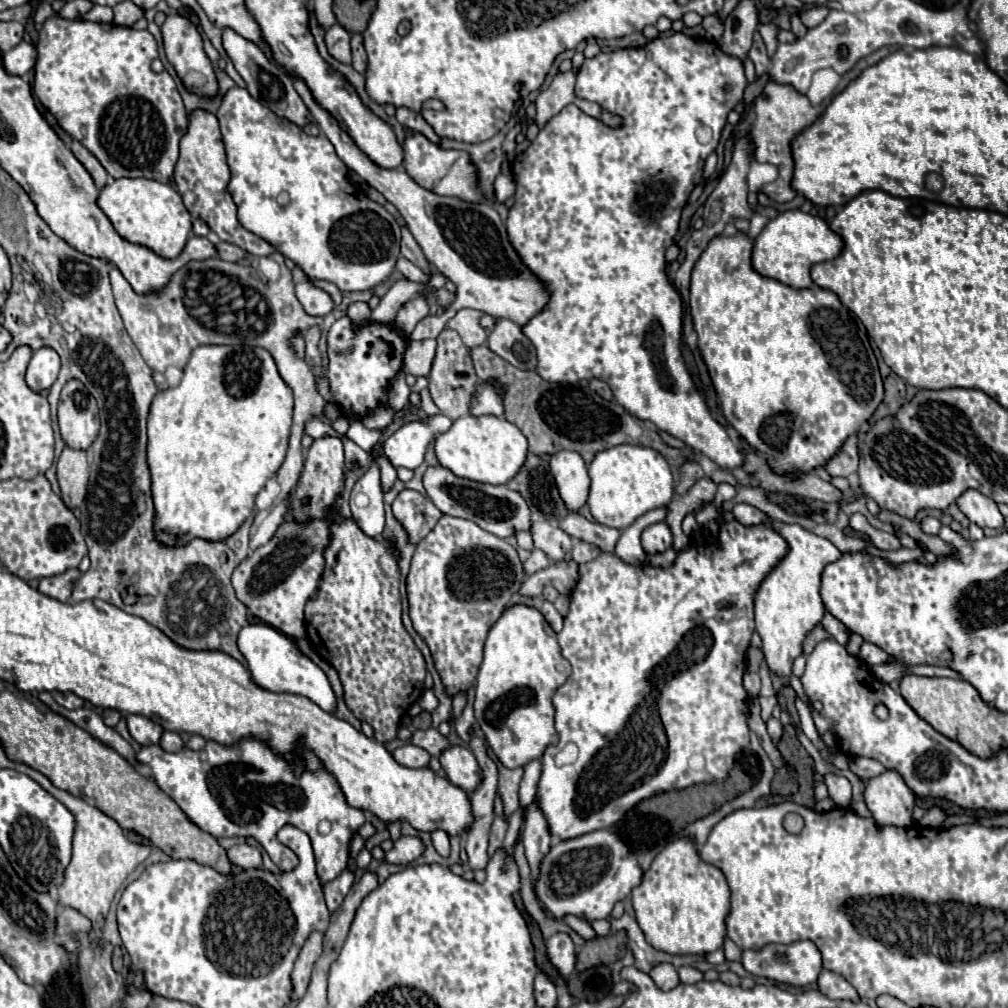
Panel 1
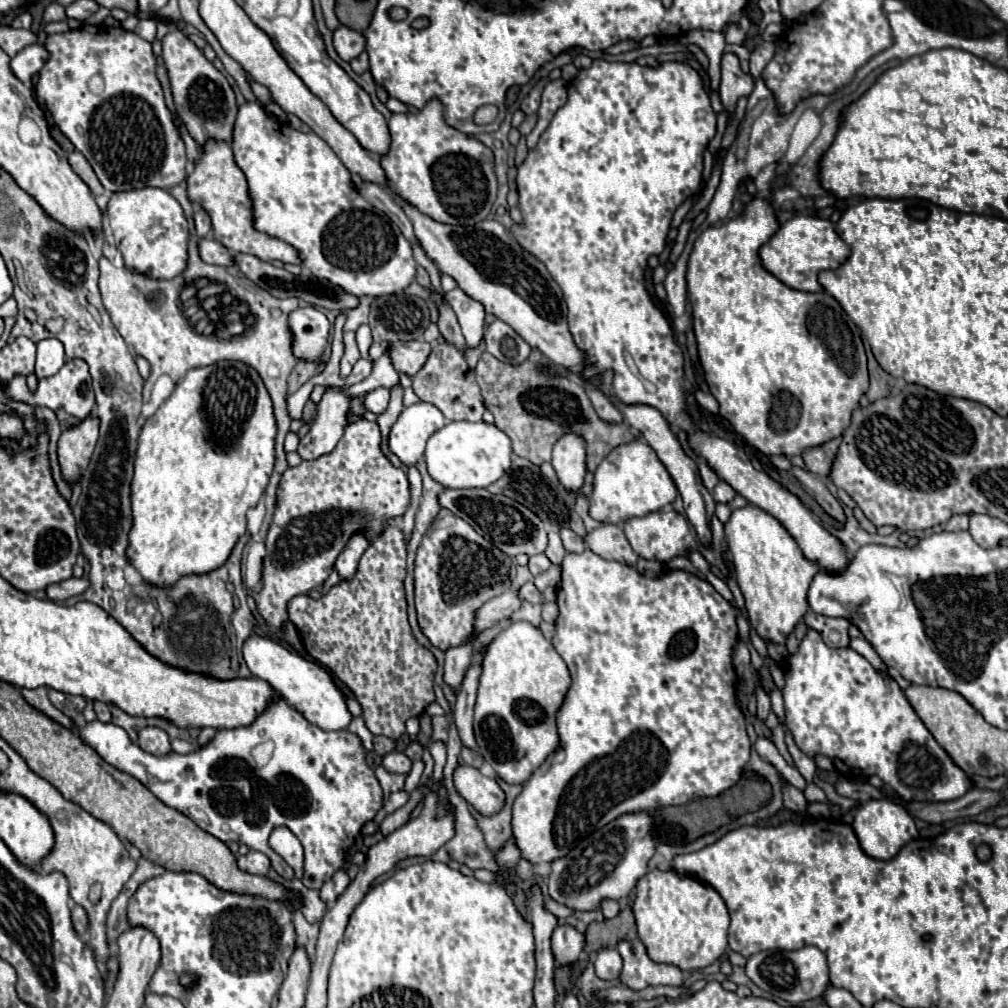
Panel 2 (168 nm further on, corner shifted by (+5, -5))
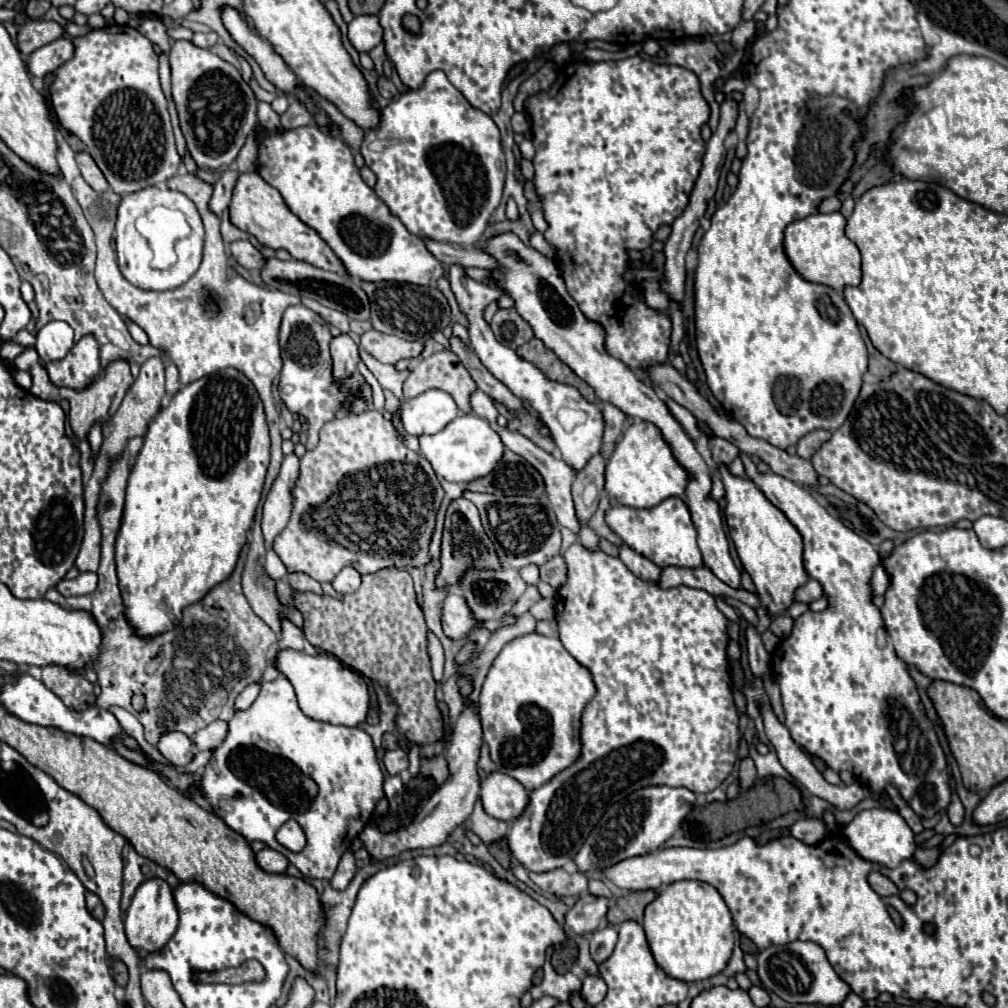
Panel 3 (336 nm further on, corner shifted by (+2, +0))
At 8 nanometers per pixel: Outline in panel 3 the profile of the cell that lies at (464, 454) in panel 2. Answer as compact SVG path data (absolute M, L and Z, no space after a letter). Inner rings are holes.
M460 414L444 430L436 434L422 434L418 440L420 452L428 458L434 472L448 482L458 484L466 484L472 482L474 478L490 474L490 470L494 470L498 458L502 458L504 452L502 440L498 438L496 430L492 430L492 426L484 418L478 418L474 414Z

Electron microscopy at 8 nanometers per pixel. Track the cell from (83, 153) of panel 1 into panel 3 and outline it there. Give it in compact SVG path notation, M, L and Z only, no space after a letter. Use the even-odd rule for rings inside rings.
M78 152L78 154L76 154L76 162L78 162L78 168L80 168L84 180L86 180L94 190L104 192L104 190L110 188L110 184L106 182L104 174L100 172L100 168L96 166L96 162L92 160L92 156L90 156L88 152Z

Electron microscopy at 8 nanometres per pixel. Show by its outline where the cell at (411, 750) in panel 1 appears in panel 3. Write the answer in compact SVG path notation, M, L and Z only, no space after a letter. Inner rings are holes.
M402 748L388 750L386 756L384 756L384 766L386 766L390 776L400 774L404 768L408 768L408 754Z

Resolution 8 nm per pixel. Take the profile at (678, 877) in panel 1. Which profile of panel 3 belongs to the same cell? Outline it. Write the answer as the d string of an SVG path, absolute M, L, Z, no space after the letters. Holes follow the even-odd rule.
M680 880L660 888L656 900L646 908L644 930L654 962L666 972L666 976L682 982L706 980L722 972L734 948L730 910L718 890L706 882Z

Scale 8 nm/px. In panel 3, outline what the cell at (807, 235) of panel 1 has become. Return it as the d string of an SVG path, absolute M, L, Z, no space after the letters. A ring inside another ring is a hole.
M840 212L830 214L812 214L802 220L794 220L788 224L784 232L784 248L786 256L798 274L810 282L826 284L838 292L846 286L858 286L862 280L860 270L860 252L852 240L844 234L846 218Z

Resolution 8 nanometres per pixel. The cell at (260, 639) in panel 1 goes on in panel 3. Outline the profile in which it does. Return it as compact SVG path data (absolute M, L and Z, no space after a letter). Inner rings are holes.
M284 650L276 658L276 666L292 682L298 696L300 710L306 716L330 724L344 724L344 726L358 726L360 722L366 720L370 708L370 692L366 680L352 668L344 666L332 654L308 656L296 650Z

